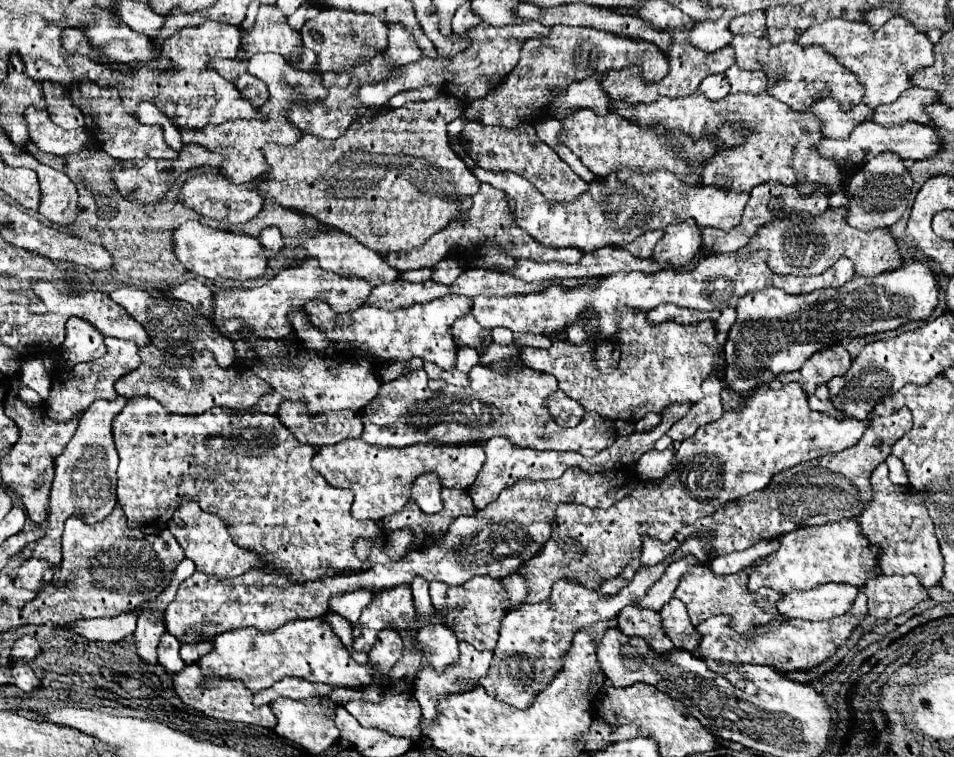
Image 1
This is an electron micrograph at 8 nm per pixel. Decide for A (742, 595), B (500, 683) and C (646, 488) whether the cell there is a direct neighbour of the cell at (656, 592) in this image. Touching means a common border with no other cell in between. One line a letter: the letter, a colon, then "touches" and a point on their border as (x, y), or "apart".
A: touches (684, 575)
B: touches (658, 579)
C: apart

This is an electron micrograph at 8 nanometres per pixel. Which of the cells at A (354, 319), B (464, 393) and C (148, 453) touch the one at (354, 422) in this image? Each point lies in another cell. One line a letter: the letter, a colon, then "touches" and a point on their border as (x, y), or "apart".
A: apart
B: touches (362, 423)
C: touches (292, 432)

